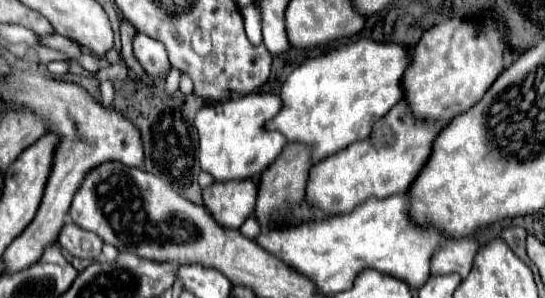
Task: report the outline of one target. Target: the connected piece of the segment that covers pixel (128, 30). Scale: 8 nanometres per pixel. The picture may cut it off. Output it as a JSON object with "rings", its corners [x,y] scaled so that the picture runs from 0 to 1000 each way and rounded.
{"rings":[[[226,67],[220,87],[220,128],[222,144],[226,144],[226,198],[229,198],[229,211],[233,211],[233,225],[248,245],[248,252],[255,252],[259,265],[266,258],[266,238],[259,232],[259,218],[255,218],[255,205],[248,198],[248,185],[244,185],[244,128],[251,111],[250,97],[233,70]]]}

